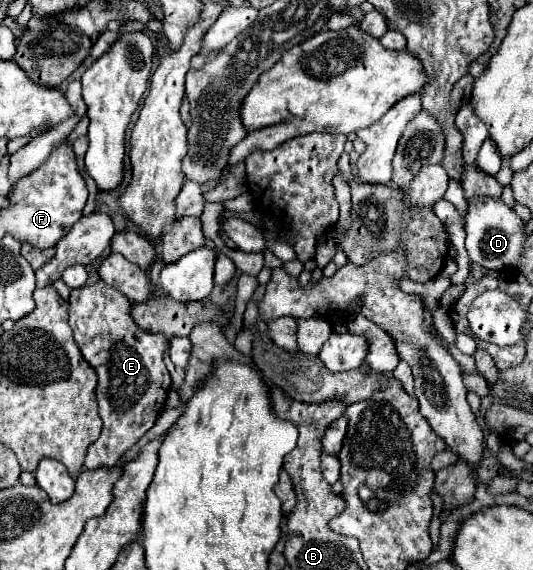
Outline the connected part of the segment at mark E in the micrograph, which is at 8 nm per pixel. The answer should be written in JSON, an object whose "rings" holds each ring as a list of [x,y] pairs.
{"rings":[[[101,280],[73,290],[69,302],[69,324],[73,328],[75,342],[99,378],[97,404],[103,430],[87,448],[85,468],[113,466],[153,426],[165,406],[171,378],[163,356],[169,342],[163,334],[151,334],[135,326],[129,316],[131,302]]]}

